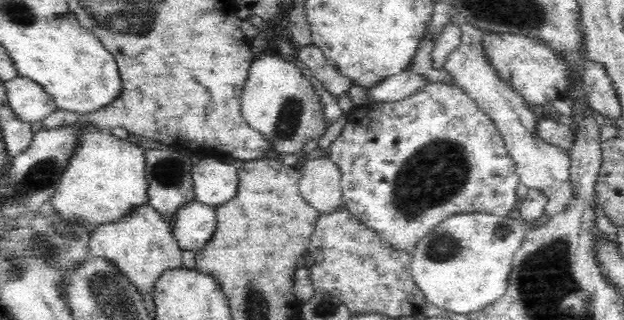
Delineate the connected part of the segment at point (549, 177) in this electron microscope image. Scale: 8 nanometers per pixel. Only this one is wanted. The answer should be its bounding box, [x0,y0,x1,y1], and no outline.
[444,22,574,217]

